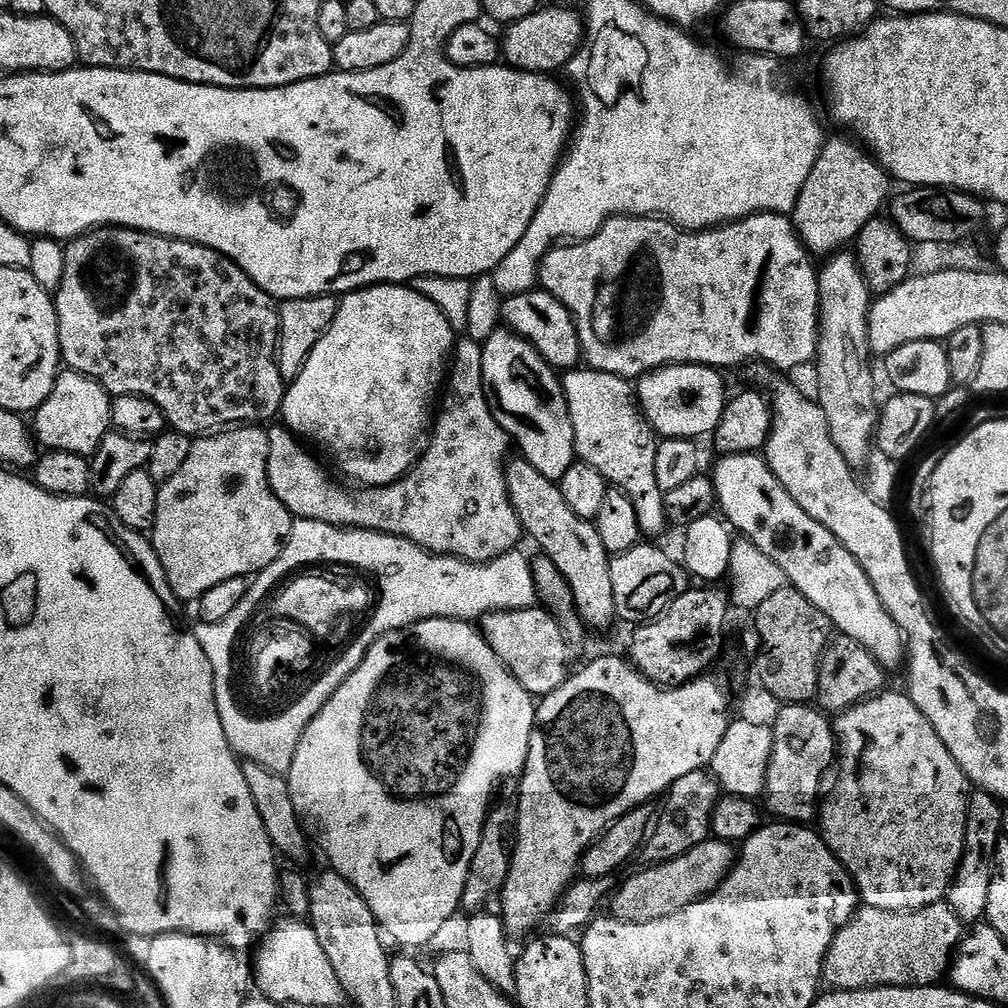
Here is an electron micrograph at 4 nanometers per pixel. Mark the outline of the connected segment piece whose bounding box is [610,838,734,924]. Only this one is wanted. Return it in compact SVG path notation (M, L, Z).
M709 838L698 846L686 850L673 860L667 860L661 864L649 864L641 867L641 872L636 872L624 885L617 887L610 897L612 904L611 915L618 920L625 920L627 924L637 924L638 922L654 922L654 918L666 918L666 914L674 914L694 902L698 902L704 896L709 896L714 892L718 885L727 878L732 871L734 863L733 845L727 844L724 840Z

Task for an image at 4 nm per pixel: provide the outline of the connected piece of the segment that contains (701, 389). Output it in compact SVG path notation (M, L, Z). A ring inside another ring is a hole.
M669 364L666 368L658 368L654 372L645 372L639 377L634 391L640 402L640 410L648 427L660 438L682 438L692 440L696 436L707 437L715 432L722 414L724 405L728 403L729 393L724 393L724 380L715 368L705 368L702 364Z

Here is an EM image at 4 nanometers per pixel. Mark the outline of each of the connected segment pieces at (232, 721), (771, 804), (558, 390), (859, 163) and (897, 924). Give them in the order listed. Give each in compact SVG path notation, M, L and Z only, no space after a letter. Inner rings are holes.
M224 620L219 624L204 624L195 629L194 634L198 642L204 647L204 653L208 655L208 661L212 667L212 678L216 685L216 709L222 722L222 730L230 742L232 751L237 757L252 762L258 762L258 766L266 766L266 770L287 774L292 771L292 763L296 757L296 751L300 748L300 739L309 731L308 724L319 717L320 710L328 700L328 684L319 684L311 695L299 704L292 712L284 716L284 720L272 720L269 724L256 724L256 720L244 720L236 708L232 708L232 700L228 700L228 644L232 644L232 628Z
M785 704L779 710L781 712L776 716L776 724L771 725L774 746L768 763L768 808L776 815L773 817L781 821L808 822L818 812L817 805L812 803L821 799L820 783L823 782L824 771L828 768L828 743L833 743L834 728L823 711L808 704ZM804 736L812 736L812 745L805 756Z
M495 331L482 347L484 353L479 375L487 391L494 397L494 404L498 409L495 413L497 424L511 443L520 447L519 455L538 474L542 474L542 478L560 481L577 459L576 448L572 445L568 399L564 397L561 377L551 364L538 355L532 345L525 343L511 331Z
M844 136L825 139L818 162L814 162L814 168L796 199L796 208L790 213L796 235L813 257L827 258L847 249L862 229L881 215L880 207L884 203L885 207L890 200L888 173L876 163L875 156Z
M947 902L931 904L913 912L861 907L849 924L842 926L824 959L822 980L838 992L861 992L867 988L931 988L949 975L950 965L966 935L965 925Z

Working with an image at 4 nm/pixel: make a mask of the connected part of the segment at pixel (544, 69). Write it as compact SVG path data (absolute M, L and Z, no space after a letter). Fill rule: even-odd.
M541 6L534 14L503 29L503 63L520 74L556 74L552 72L559 68L560 71L567 69L568 63L576 57L580 45L584 43L585 31L586 24L579 11L559 6Z

